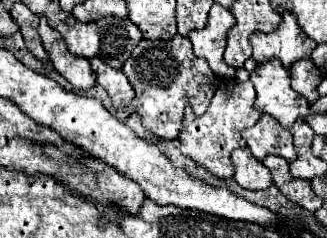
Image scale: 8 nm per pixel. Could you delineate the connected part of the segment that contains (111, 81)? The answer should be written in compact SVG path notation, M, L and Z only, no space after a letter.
M98 57L90 59L90 65L92 65L94 73L96 73L96 83L106 89L106 93L112 99L112 105L116 109L126 109L128 101L134 97L134 89L128 83L128 79L124 77L124 73L120 69L108 67Z

